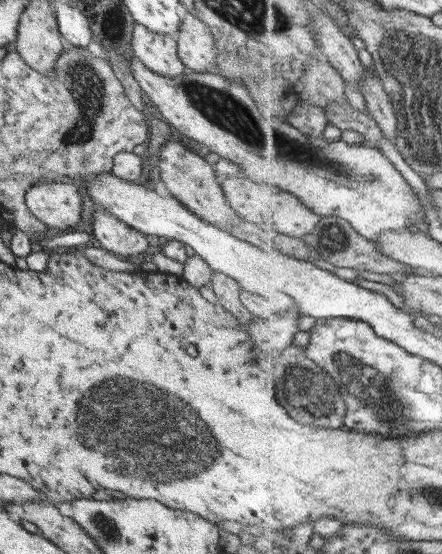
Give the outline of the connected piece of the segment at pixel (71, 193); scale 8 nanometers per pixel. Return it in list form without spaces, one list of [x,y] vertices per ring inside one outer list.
[[[40,183],[25,194],[30,212],[57,232],[73,230],[82,212],[82,185],[77,183]]]

